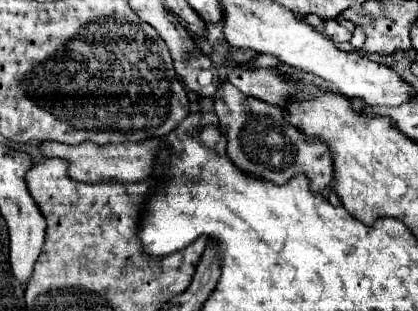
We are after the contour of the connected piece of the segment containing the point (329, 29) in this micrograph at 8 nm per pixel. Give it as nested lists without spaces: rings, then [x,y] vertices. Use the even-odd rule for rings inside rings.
[[[323,20],[323,34],[333,42],[349,42],[351,34],[337,20]]]

